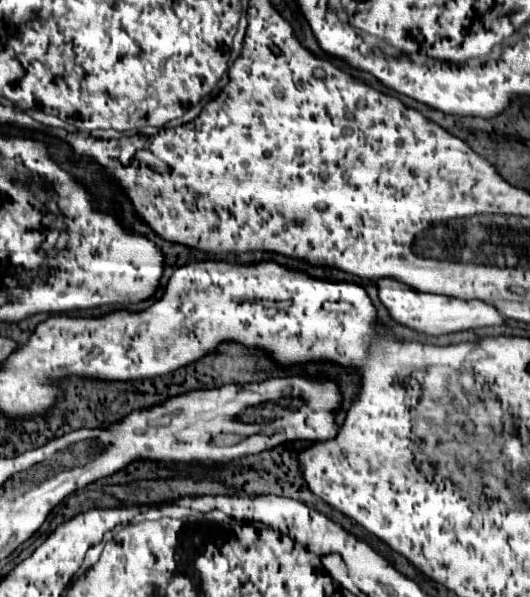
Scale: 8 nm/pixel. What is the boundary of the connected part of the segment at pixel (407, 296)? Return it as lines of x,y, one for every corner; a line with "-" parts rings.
391,277
377,279
377,287
379,287
379,299
389,309
391,317
397,323
423,331
427,335
443,335
443,333
451,333
451,331
477,329
477,327
487,327
487,325
503,325
507,321
497,311
497,307
493,307
493,303
487,303
487,301
421,293
417,289
409,289
409,285
401,283
401,281
393,281

